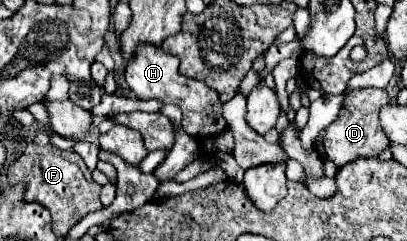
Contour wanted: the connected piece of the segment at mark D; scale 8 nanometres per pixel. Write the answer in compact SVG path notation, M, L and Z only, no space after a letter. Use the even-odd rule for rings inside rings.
M363 88L363 90L345 92L345 100L343 100L337 120L319 134L319 142L317 142L319 154L325 160L335 162L335 166L339 166L339 168L357 158L369 158L369 156L381 154L389 146L389 138L385 138L385 132L381 130L381 124L377 120L377 114L379 114L381 106L385 106L385 104L389 104L385 90Z

